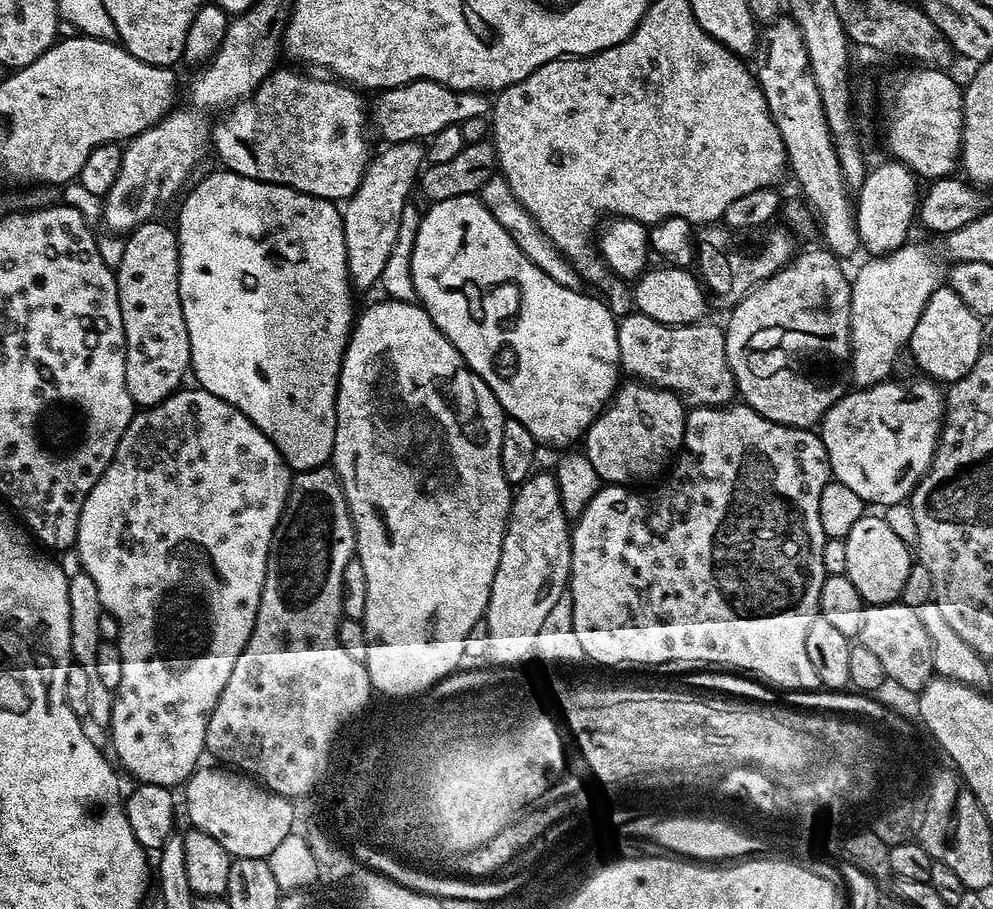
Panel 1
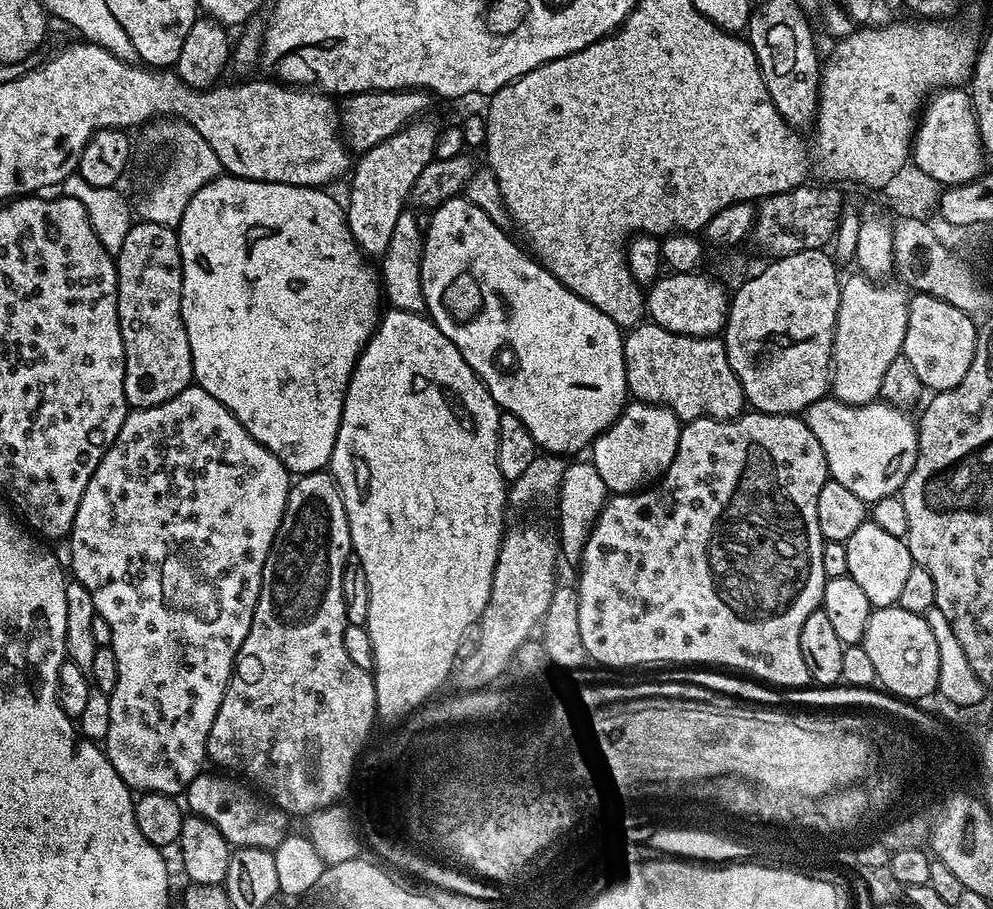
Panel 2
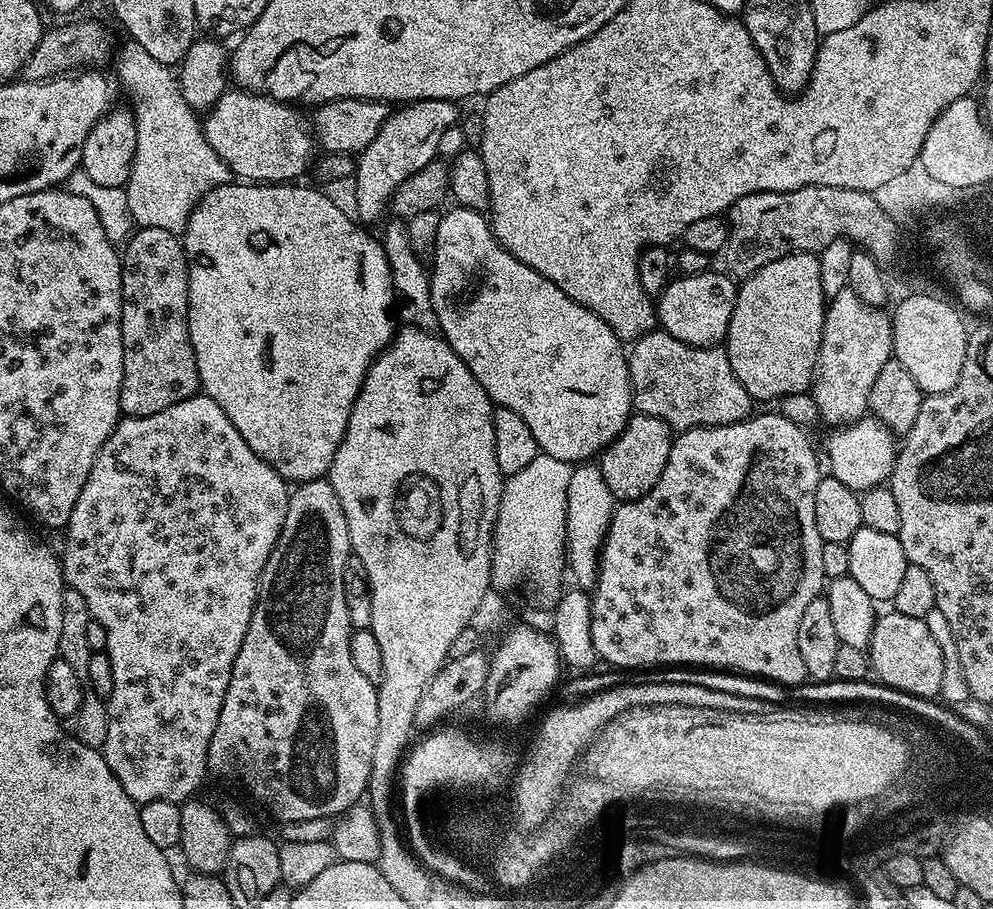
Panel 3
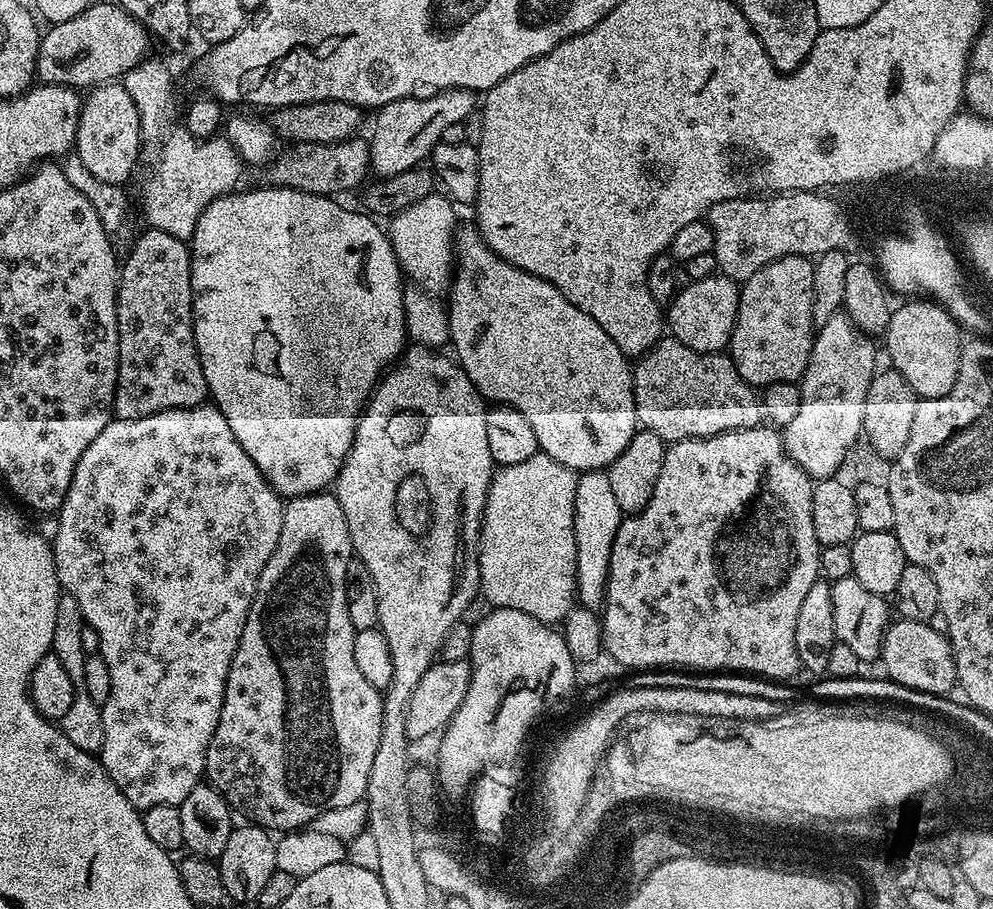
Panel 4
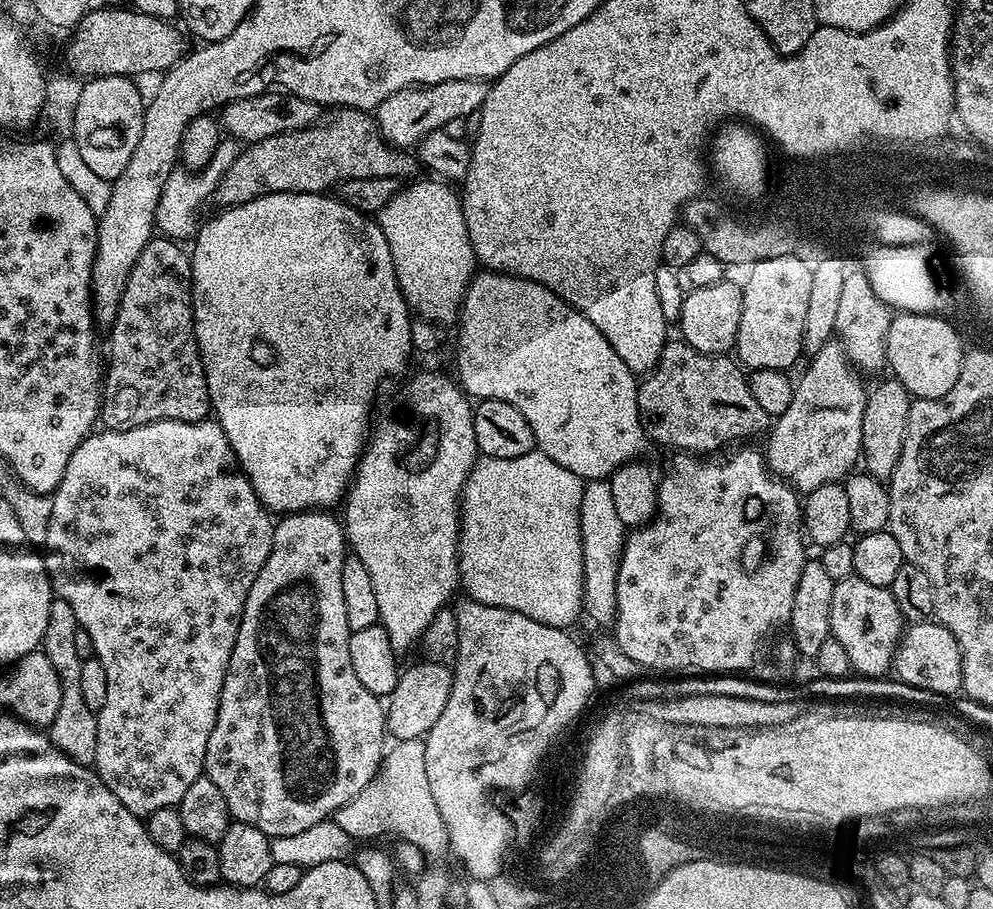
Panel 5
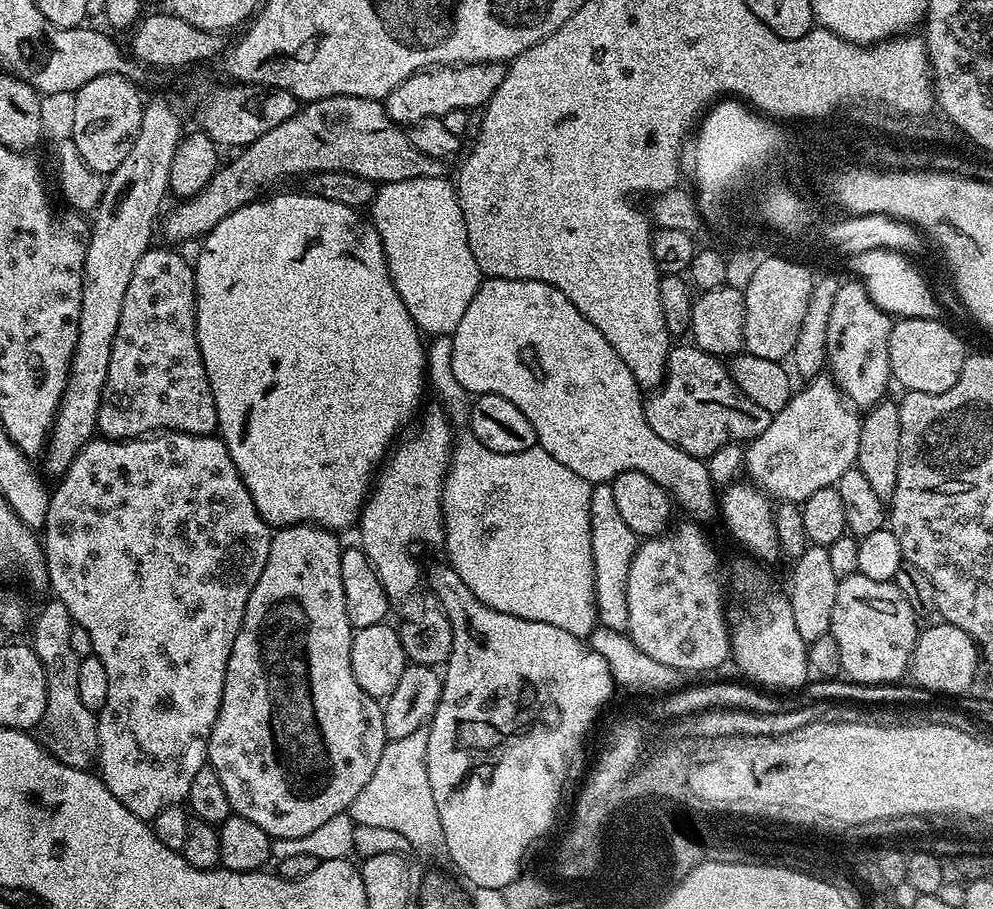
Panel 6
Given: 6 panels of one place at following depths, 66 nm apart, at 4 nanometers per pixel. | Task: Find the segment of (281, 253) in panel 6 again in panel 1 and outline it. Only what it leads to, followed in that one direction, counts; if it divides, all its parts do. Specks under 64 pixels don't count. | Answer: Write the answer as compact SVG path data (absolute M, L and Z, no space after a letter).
M227 170L219 171L212 172L209 176L202 177L196 185L195 183L191 185L192 193L179 201L180 217L174 221L180 242L180 301L182 318L186 318L186 334L190 334L191 375L193 377L196 375L195 383L199 387L222 398L222 402L242 410L242 414L246 414L246 418L250 418L250 422L254 422L254 426L258 426L258 430L262 430L262 434L266 434L266 438L274 442L274 446L293 473L325 467L331 461L334 450L338 378L344 361L344 351L354 325L354 312L352 314L354 287L348 275L341 209L333 201L302 194L281 184L267 184L261 180L251 180L242 174L234 174Z

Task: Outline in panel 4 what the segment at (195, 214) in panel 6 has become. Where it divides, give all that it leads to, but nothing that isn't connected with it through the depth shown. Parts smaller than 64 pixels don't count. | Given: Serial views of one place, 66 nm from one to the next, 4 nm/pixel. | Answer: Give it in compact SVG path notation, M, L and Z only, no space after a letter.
M360 139L343 140L337 144L293 143L289 147L292 148L289 152L281 151L267 165L267 183L277 188L293 188L299 192L309 192L315 196L335 197L340 194L336 192L348 192L356 187L359 189L365 183L364 175L369 175L371 162L369 141Z

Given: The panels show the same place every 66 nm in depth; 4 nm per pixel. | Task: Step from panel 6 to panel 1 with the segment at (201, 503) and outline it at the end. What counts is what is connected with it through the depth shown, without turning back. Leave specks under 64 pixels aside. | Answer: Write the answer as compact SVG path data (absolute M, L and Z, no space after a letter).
M199 386L181 387L167 396L163 402L153 408L145 408L133 415L130 426L126 426L126 434L118 442L118 450L110 466L94 482L94 490L86 498L82 506L82 514L78 522L78 534L74 552L80 555L79 567L98 586L98 598L105 612L118 618L120 627L120 653L122 654L122 682L114 689L116 701L112 711L112 748L116 751L115 759L120 759L119 767L133 776L133 781L154 786L166 786L175 789L192 777L192 773L201 767L200 755L205 755L206 726L210 726L210 714L214 714L214 706L218 706L218 698L222 698L222 690L226 682L230 682L230 673L234 671L234 662L238 662L238 654L246 646L250 634L254 630L254 622L258 614L258 606L262 598L262 586L266 578L268 555L272 545L272 536L280 521L280 515L288 501L288 491L292 489L293 471L282 458L282 454L274 446L242 410L222 402L214 394Z

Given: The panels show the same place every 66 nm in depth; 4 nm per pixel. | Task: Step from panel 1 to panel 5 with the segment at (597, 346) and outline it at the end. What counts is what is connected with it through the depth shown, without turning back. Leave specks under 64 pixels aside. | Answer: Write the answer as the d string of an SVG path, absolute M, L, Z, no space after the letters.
M485 271L484 276L477 275L468 286L464 296L463 307L460 309L458 327L460 326L460 337L456 340L456 372L458 383L469 397L481 400L501 400L510 402L514 410L522 410L522 418L530 422L530 430L536 439L536 448L544 452L558 466L566 466L574 474L578 474L581 480L603 480L611 477L613 472L617 472L624 464L631 464L637 459L636 456L646 445L646 433L640 421L640 411L638 410L638 376L628 369L626 362L614 354L614 346L602 338L598 326L590 322L578 310L574 310L565 300L558 298L548 288L536 284L533 280L519 280L517 276L505 276L498 272Z

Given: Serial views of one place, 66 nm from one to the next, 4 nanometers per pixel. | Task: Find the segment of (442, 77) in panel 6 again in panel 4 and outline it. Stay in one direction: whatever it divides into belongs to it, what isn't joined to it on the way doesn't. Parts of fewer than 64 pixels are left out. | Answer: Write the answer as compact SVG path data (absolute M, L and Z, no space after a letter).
M451 88L427 96L396 99L384 104L376 113L374 132L369 137L370 168L376 176L386 178L421 165L441 141L443 130L464 122L478 104L471 89Z

